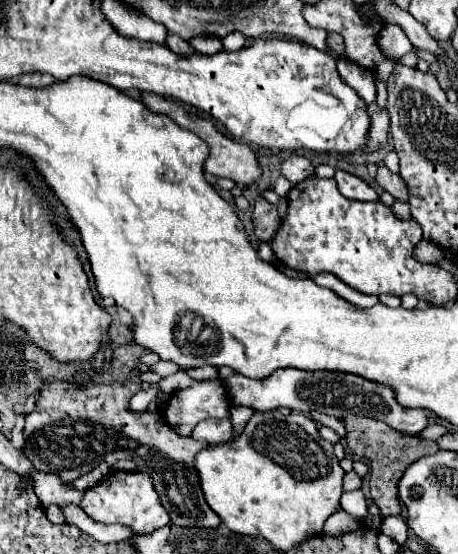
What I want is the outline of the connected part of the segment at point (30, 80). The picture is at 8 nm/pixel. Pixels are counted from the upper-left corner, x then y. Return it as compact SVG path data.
M27 73L27 75L19 77L19 85L25 85L25 87L45 87L45 85L53 85L53 83L55 83L55 79L45 73Z

